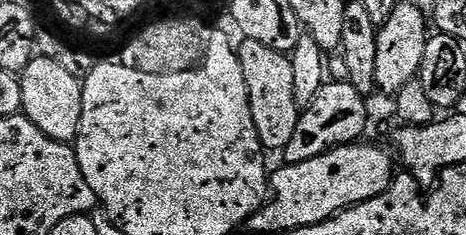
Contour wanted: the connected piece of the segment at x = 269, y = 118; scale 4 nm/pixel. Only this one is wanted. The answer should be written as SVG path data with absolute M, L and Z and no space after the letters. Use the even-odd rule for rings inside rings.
M244 39L238 45L237 51L241 70L245 74L245 86L249 90L249 110L253 114L253 126L257 130L257 138L263 143L268 153L278 153L285 146L289 146L293 134L297 131L297 122L301 105L297 102L297 93L293 86L293 66L288 53L269 50L269 46L261 46L261 42Z

